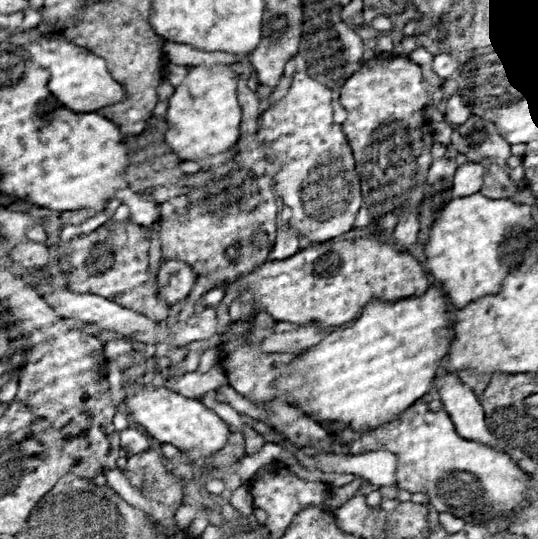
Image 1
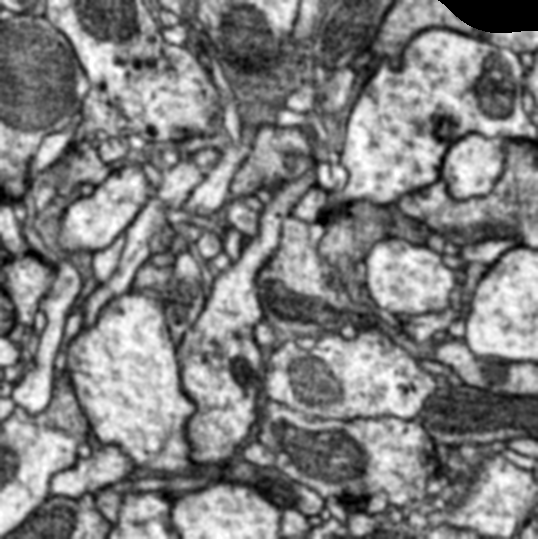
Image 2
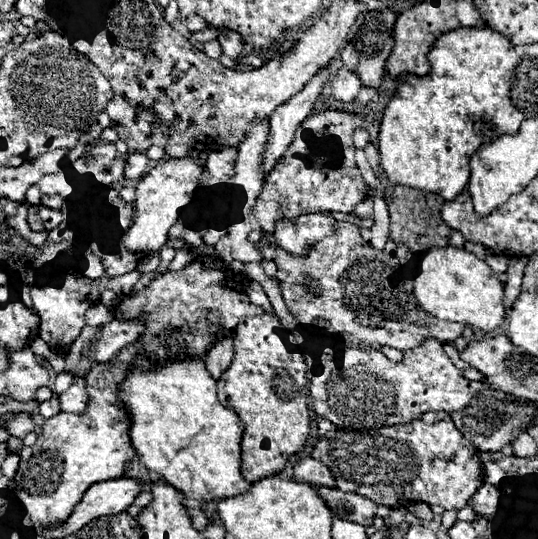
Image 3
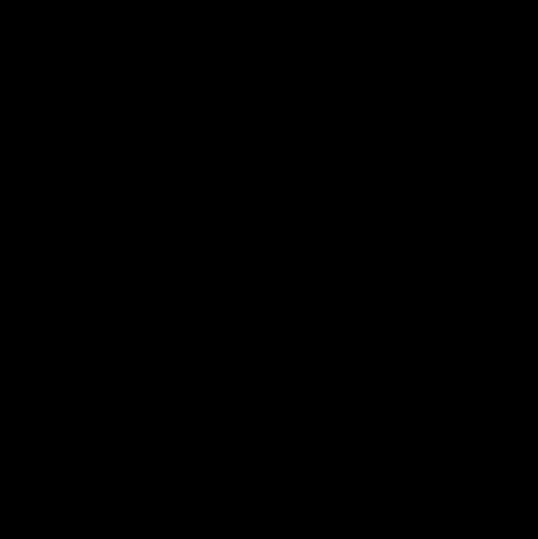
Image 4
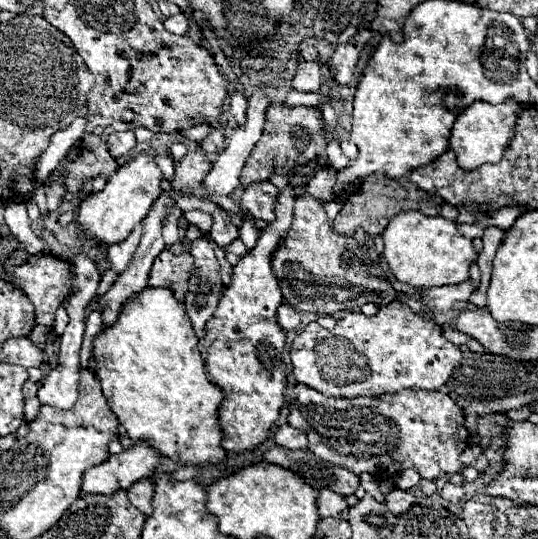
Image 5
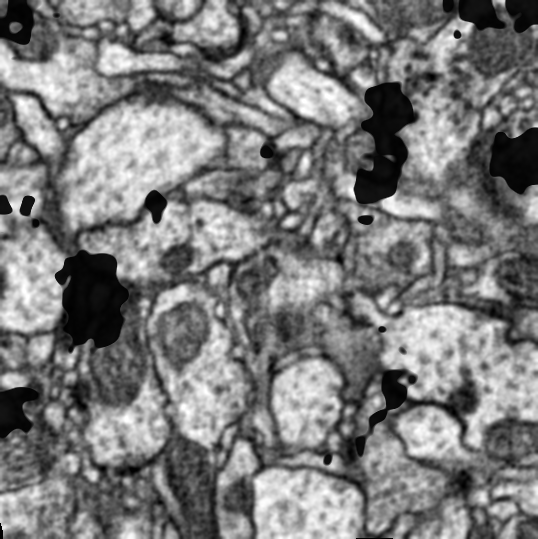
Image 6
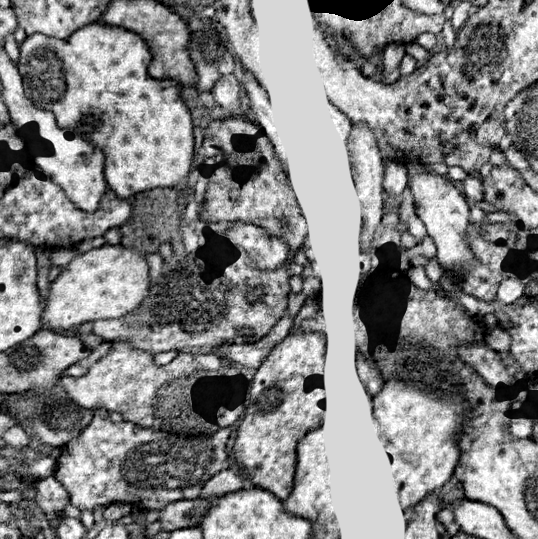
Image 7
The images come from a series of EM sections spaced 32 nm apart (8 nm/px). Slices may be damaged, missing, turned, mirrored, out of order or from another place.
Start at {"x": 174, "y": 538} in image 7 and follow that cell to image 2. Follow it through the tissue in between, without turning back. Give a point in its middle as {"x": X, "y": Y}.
{"x": 292, "y": 524}

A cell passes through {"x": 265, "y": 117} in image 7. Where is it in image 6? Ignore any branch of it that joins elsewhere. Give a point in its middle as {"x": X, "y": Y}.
{"x": 411, "y": 207}

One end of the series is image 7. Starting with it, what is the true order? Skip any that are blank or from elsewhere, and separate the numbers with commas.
7, 3, 1, 6, 5, 2

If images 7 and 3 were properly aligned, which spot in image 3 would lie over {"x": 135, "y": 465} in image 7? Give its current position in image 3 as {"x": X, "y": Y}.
{"x": 406, "y": 463}

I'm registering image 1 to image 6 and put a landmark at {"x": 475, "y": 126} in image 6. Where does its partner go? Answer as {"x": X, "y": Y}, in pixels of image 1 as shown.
{"x": 23, "y": 385}

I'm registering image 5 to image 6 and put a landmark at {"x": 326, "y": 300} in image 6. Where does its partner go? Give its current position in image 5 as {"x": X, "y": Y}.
{"x": 333, "y": 216}

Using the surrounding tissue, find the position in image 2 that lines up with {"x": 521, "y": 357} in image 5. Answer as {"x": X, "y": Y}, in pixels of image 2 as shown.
{"x": 496, "y": 392}

